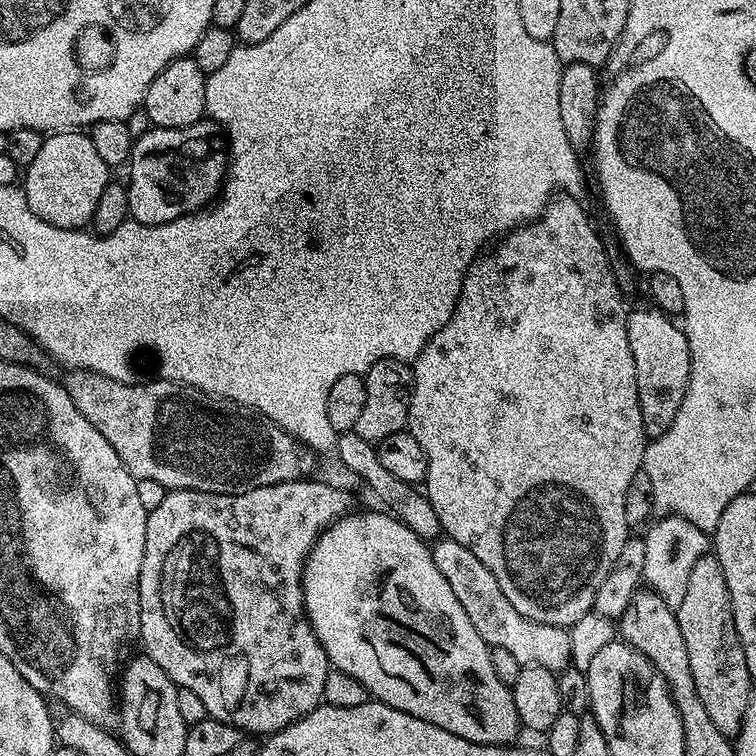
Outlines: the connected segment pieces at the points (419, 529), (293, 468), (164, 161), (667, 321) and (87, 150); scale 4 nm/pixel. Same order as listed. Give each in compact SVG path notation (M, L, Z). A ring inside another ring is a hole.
M355 430L351 432L341 432L336 437L335 459L340 459L340 464L348 472L353 472L356 476L361 476L368 483L368 488L381 500L385 509L391 510L396 519L401 520L418 538L425 542L435 542L441 539L442 529L438 522L438 514L434 514L434 506L430 506L427 495L417 485L407 484L382 466L378 459L374 445L358 438ZM393 508L393 509L392 509Z
M72 370L67 375L63 377L62 383L74 406L78 406L86 422L90 422L90 426L94 426L94 430L98 430L98 434L102 434L110 446L114 446L126 470L137 480L162 482L166 490L181 488L214 494L242 494L258 486L270 486L313 475L312 467L317 457L291 434L281 430L274 421L267 420L244 404L210 396L199 388L190 388L174 380L148 378L152 380L127 384L93 372Z
M211 118L181 128L152 127L132 146L126 179L129 217L139 224L165 224L209 207L224 186L229 159L226 137Z
M647 306L648 308L632 308L628 314L628 321L626 322L626 336L630 338L630 354L634 358L634 378L638 378L638 406L642 406L642 422L644 423L645 437L655 438L666 434L666 430L670 430L670 426L674 422L674 418L678 414L678 406L682 406L682 398L686 398L686 390L688 384L692 381L692 345L690 343L690 336L687 331L684 332L676 325L677 321L668 313L660 311L655 306Z
M65 130L44 136L34 162L30 162L22 172L22 187L30 210L59 228L87 229L92 222L94 206L98 197L110 182L110 169L102 162L91 135L84 130Z

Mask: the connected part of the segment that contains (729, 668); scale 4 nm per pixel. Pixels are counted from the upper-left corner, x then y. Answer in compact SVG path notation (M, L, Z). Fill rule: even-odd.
M709 554L694 562L682 606L674 611L678 630L682 630L682 642L686 642L686 654L690 654L690 672L694 674L698 698L702 698L702 706L706 706L706 714L710 714L714 726L718 726L724 736L734 738L746 718L754 677L746 666L744 647L734 626L730 590L716 555Z

